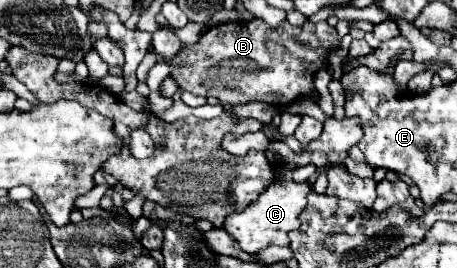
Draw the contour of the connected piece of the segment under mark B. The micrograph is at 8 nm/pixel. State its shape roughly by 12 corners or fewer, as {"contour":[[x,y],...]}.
{"contour":[[328,22],[218,24],[168,64],[222,104],[314,96]]}

